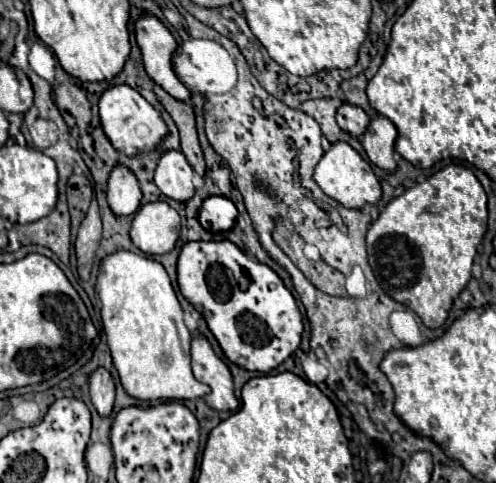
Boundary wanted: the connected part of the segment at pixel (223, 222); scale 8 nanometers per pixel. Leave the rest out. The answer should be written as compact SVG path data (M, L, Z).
M212 195L204 199L198 217L206 231L218 233L218 231L228 231L234 225L236 215L238 215L238 209L228 197Z

